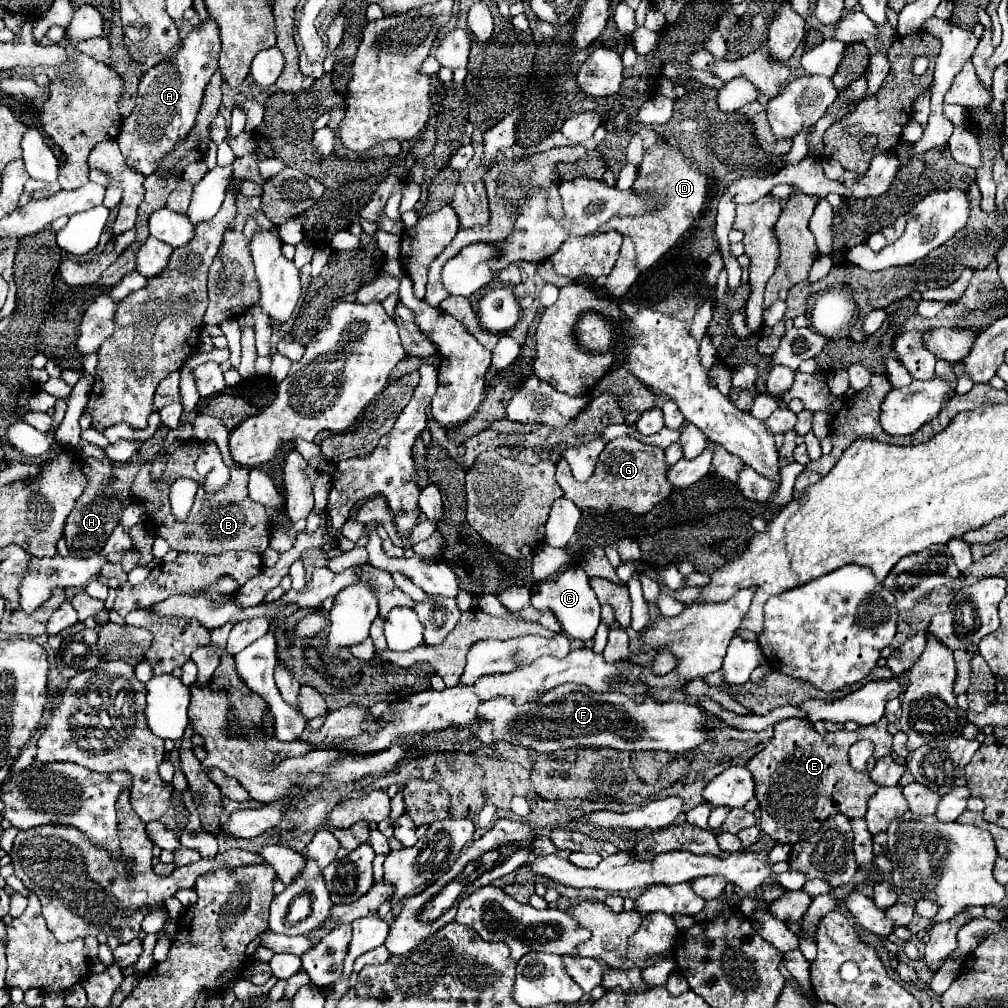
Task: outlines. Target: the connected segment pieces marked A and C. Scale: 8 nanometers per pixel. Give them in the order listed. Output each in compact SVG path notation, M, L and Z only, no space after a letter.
M208 16L184 36L172 58L166 58L164 62L156 64L144 74L138 88L136 108L122 122L122 132L118 136L120 150L130 168L144 176L152 174L158 168L158 162L164 158L164 154L188 136L190 128L194 126L204 88L210 82L214 70L218 68L218 52L220 36L216 30L216 22Z
M572 566L566 572L562 572L554 580L538 582L532 590L532 606L538 612L552 612L562 626L562 632L566 632L574 640L590 640L596 634L596 628L600 624L600 602L596 600L596 594L592 592L588 584L588 576L580 566Z

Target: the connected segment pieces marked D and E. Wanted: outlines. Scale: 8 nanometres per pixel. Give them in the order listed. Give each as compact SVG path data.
M658 134L656 142L644 154L644 160L640 164L640 174L638 174L638 180L634 182L634 188L652 190L652 192L656 190L660 196L664 196L666 204L654 214L646 214L638 218L612 218L598 230L598 232L618 230L620 234L628 236L634 242L636 262L638 262L636 270L640 276L646 274L678 242L678 238L692 226L694 218L698 218L698 214L702 212L706 190L708 190L708 178L704 172L696 170L690 160L684 160L684 158L686 156L678 144L670 144L666 136Z
M786 718L782 722L778 722L774 726L774 736L768 742L768 746L758 752L750 762L748 762L748 770L754 776L756 782L756 798L760 802L760 828L764 834L768 834L770 838L774 838L776 842L782 844L796 844L798 840L808 840L810 836L814 836L814 832L820 828L820 824L832 816L832 814L844 814L852 818L862 818L866 814L866 804L868 798L880 788L878 784L872 782L868 772L858 772L850 766L848 760L848 750L854 742L858 740L872 740L874 742L874 758L878 760L880 756L890 754L892 750L892 734L886 730L888 720L882 718L876 724L870 726L860 726L854 732L846 732L846 730L836 730L836 732L826 732L826 734L818 734L812 724L804 718Z

